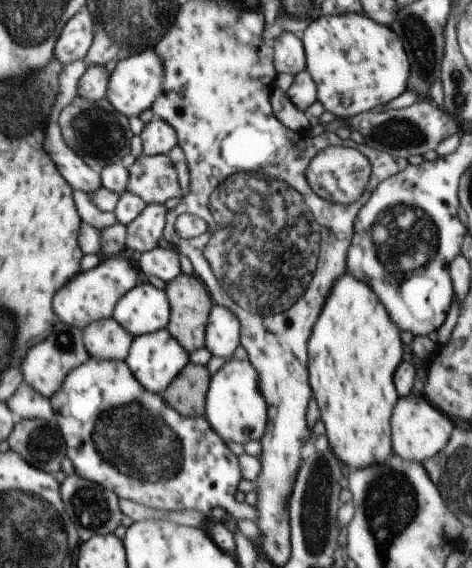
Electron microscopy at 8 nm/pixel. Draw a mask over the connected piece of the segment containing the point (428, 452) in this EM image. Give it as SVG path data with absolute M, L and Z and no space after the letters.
M410 394L400 397L391 416L391 437L394 454L401 459L422 463L438 454L450 440L454 424L447 414L426 397Z

